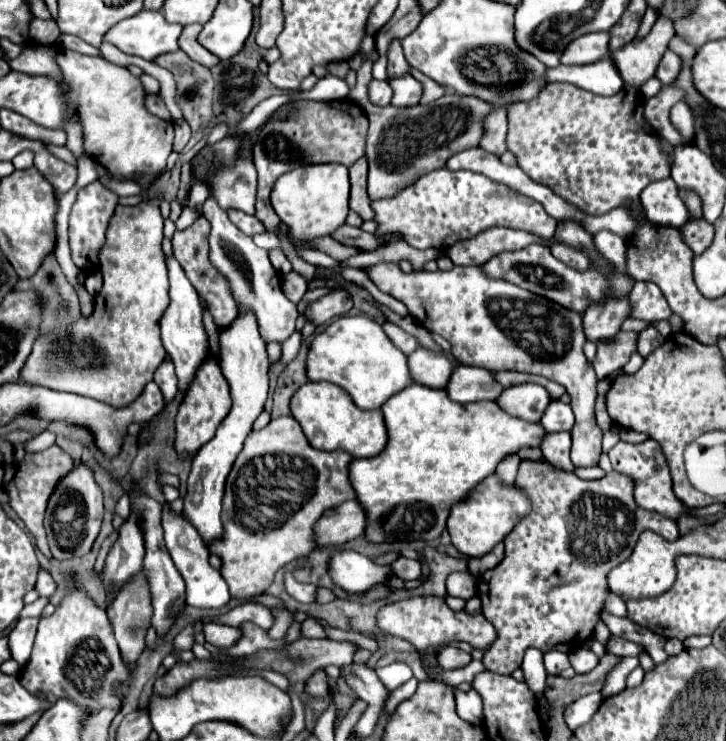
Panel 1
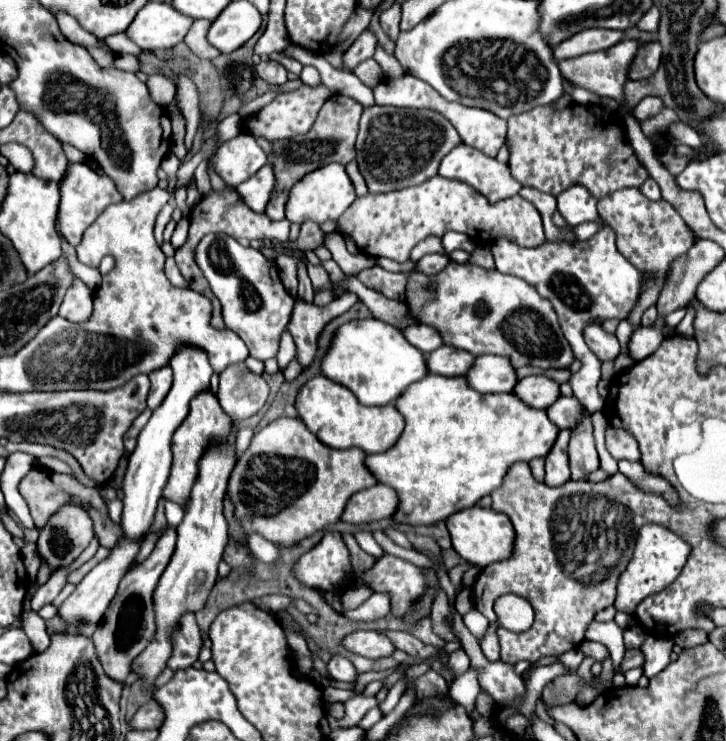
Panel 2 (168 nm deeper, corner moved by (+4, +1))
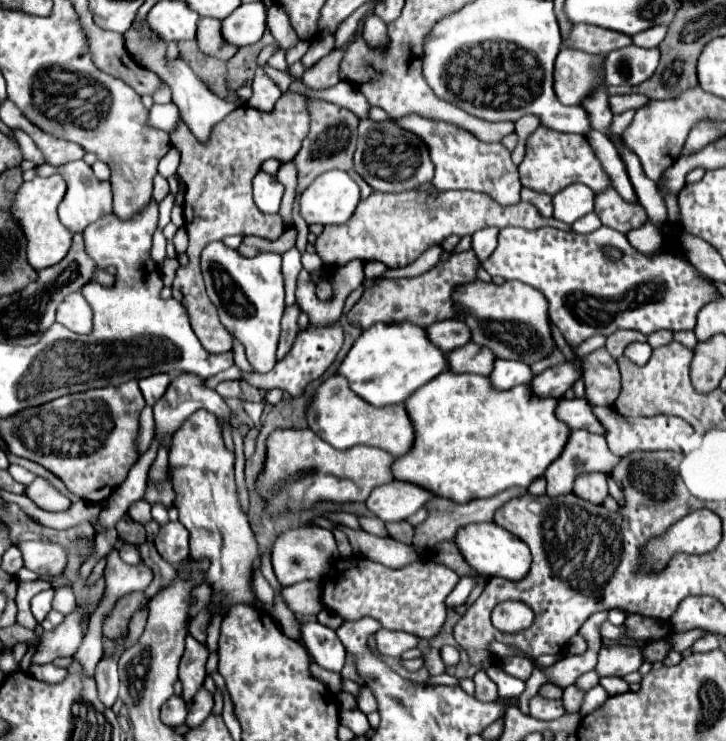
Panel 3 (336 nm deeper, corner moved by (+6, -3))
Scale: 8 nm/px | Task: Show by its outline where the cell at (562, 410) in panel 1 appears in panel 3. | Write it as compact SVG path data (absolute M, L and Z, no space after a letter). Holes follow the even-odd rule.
M560 398L560 400L558 400L558 408L556 408L556 416L558 416L558 420L562 420L564 424L568 424L572 430L584 428L584 430L588 430L588 432L604 434L602 424L594 418L592 408L586 404L584 398L574 398L574 400Z

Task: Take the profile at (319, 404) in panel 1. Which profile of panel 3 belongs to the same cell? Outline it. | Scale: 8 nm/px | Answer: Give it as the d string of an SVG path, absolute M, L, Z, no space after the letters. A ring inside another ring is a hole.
M340 374L330 376L318 386L316 394L306 406L306 422L308 428L316 434L326 434L326 442L336 450L348 450L356 444L364 444L372 448L382 448L384 452L390 452L394 456L402 456L410 450L410 444L414 440L414 428L404 410L404 404L376 408L356 396L350 390L348 380Z

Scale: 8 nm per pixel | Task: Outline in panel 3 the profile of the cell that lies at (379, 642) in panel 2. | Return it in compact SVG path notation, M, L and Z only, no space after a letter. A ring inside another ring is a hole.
M378 630L374 634L374 642L376 642L376 652L380 656L396 656L396 658L400 658L402 652L416 646L418 638L412 636L412 634L406 634L406 632Z

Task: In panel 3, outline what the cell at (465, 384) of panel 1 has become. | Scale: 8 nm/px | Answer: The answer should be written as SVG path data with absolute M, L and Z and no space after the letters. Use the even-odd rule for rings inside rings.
M496 360L488 380L496 390L508 390L518 384L528 384L532 380L532 372L528 364L520 364L516 360Z

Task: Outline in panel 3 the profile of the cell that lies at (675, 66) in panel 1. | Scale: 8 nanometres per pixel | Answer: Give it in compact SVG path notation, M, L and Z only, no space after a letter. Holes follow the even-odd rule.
M626 46L620 50L614 50L604 60L604 72L606 72L606 84L626 84L636 86L648 80L656 66L658 66L660 52L658 48L640 48L640 46Z

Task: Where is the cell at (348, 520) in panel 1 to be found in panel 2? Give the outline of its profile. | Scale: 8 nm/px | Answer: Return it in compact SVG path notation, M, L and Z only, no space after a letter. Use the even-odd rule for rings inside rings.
M378 482L376 486L360 490L356 496L352 496L348 508L344 510L342 520L350 524L362 524L382 518L392 518L398 510L398 504L400 498L396 490Z

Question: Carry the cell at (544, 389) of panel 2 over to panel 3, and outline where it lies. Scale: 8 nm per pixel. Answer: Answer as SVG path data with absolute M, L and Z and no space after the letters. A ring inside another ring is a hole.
M582 358L572 364L560 364L556 368L550 368L538 376L532 378L530 388L540 398L562 398L564 392L582 376Z

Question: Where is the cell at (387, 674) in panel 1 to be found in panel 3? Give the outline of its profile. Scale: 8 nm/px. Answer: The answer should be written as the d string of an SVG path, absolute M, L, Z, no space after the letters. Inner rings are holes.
M360 686L360 694L358 694L358 708L364 712L364 714L370 714L378 708L376 700L374 700L374 694L370 694L370 690L366 686Z

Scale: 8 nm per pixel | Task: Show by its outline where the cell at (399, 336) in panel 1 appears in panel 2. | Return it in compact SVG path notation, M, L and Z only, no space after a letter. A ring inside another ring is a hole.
M422 322L404 328L404 334L406 334L410 344L414 344L416 348L420 348L426 354L430 354L432 350L436 350L444 344L440 332L434 326L428 326L428 324L422 324Z

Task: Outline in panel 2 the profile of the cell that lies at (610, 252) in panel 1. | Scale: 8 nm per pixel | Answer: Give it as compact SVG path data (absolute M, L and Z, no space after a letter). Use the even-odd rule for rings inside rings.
M582 184L566 188L562 194L556 196L556 200L558 200L558 212L570 226L578 226L582 222L600 222L604 226L604 220L600 220L596 212L598 200Z

